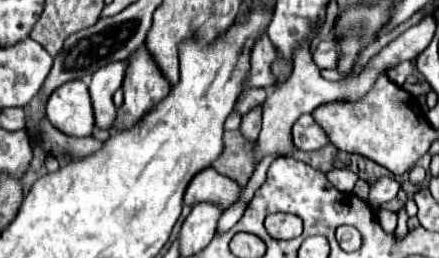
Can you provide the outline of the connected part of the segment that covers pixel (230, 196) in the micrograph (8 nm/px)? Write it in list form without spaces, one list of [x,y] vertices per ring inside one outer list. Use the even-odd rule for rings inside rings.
[[[208,167],[198,175],[194,175],[194,179],[190,181],[184,193],[184,203],[186,205],[212,203],[224,211],[232,207],[240,199],[240,195],[242,195],[242,187],[234,179],[220,175],[216,169]]]

